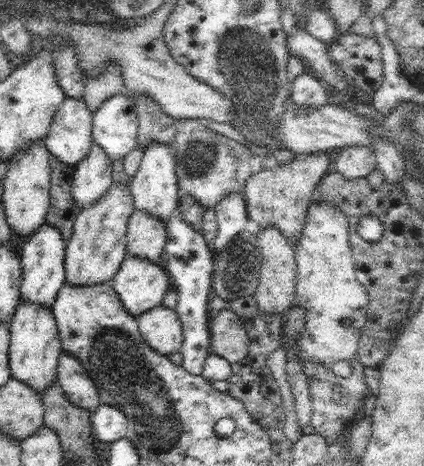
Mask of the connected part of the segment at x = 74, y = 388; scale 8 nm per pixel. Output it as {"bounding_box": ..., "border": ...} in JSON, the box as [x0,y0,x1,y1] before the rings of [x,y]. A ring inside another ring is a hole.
{"bounding_box":[58,350,102,412],"border":[[[64,350],[58,359],[58,383],[74,405],[94,412],[102,404],[88,371],[78,361],[78,357]]]}

